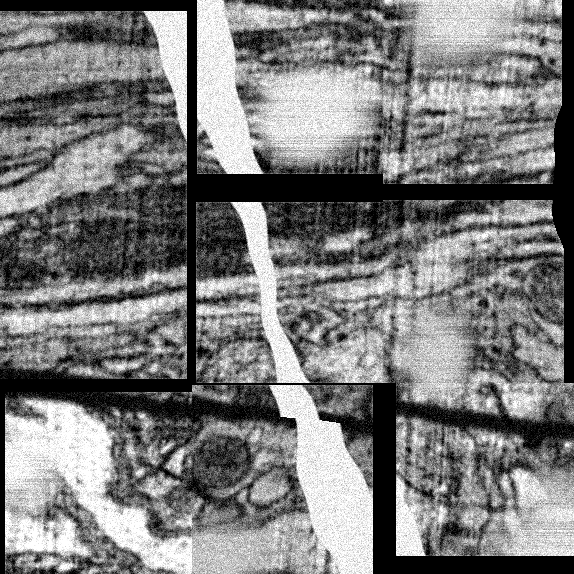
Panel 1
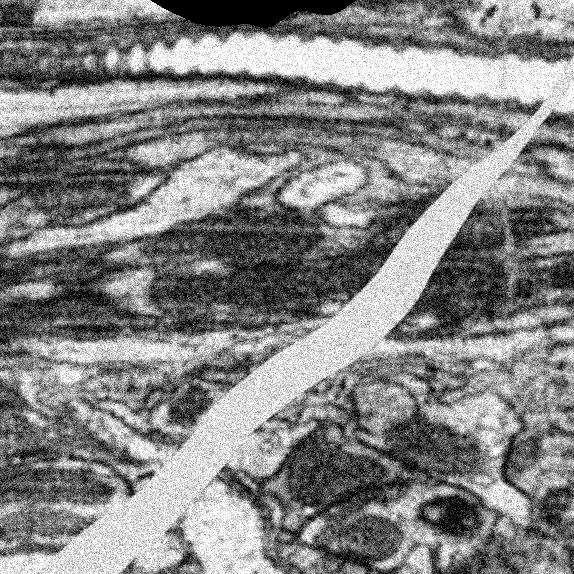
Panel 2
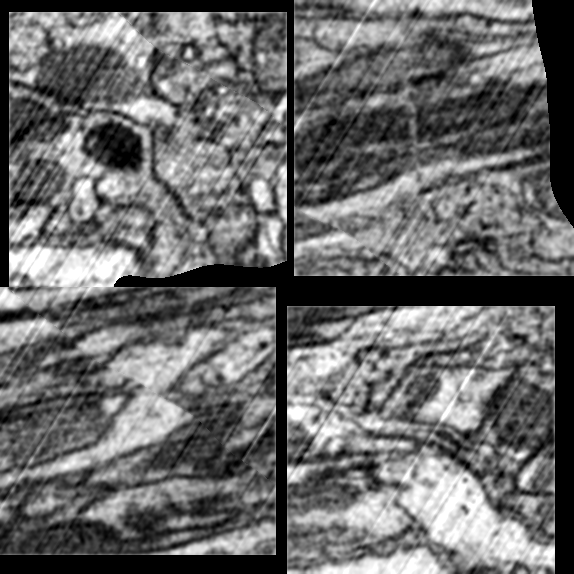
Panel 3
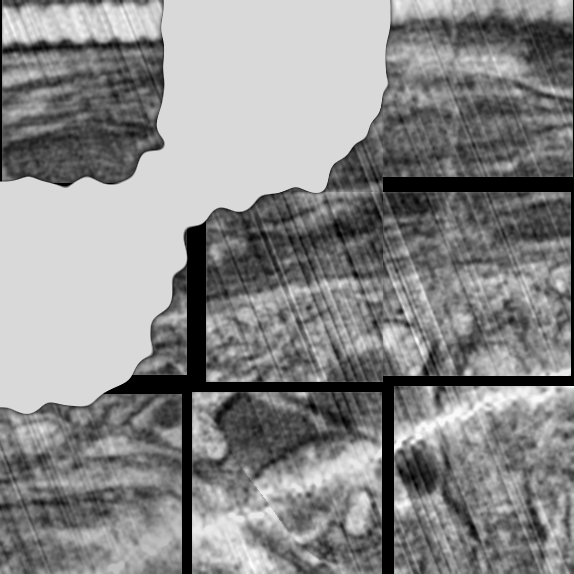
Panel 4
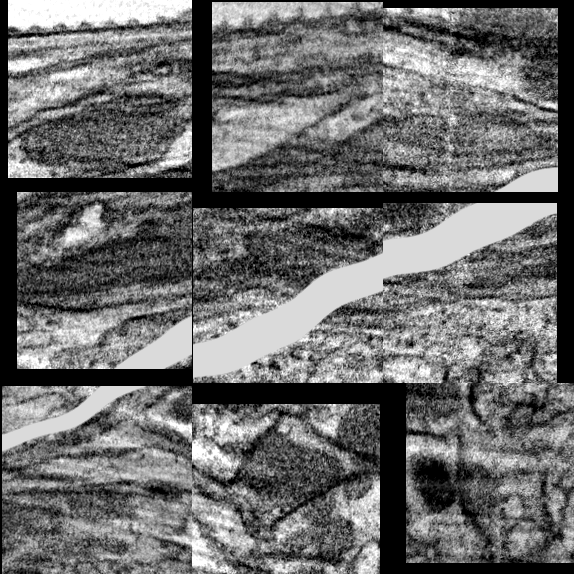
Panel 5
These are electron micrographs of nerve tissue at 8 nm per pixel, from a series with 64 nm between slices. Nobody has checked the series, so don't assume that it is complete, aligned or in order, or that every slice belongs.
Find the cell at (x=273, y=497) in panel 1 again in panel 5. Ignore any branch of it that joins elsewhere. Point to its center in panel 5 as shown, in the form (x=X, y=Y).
(x=366, y=564)

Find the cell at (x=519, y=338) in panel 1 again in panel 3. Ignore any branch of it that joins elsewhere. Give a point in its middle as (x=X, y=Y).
(x=570, y=243)

